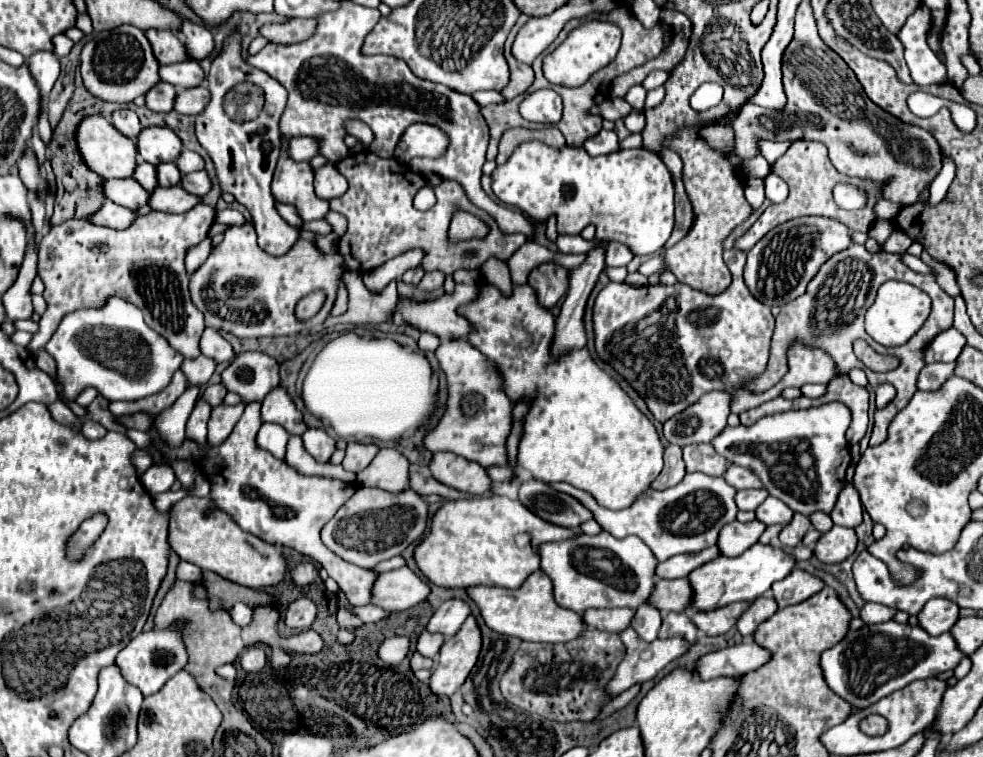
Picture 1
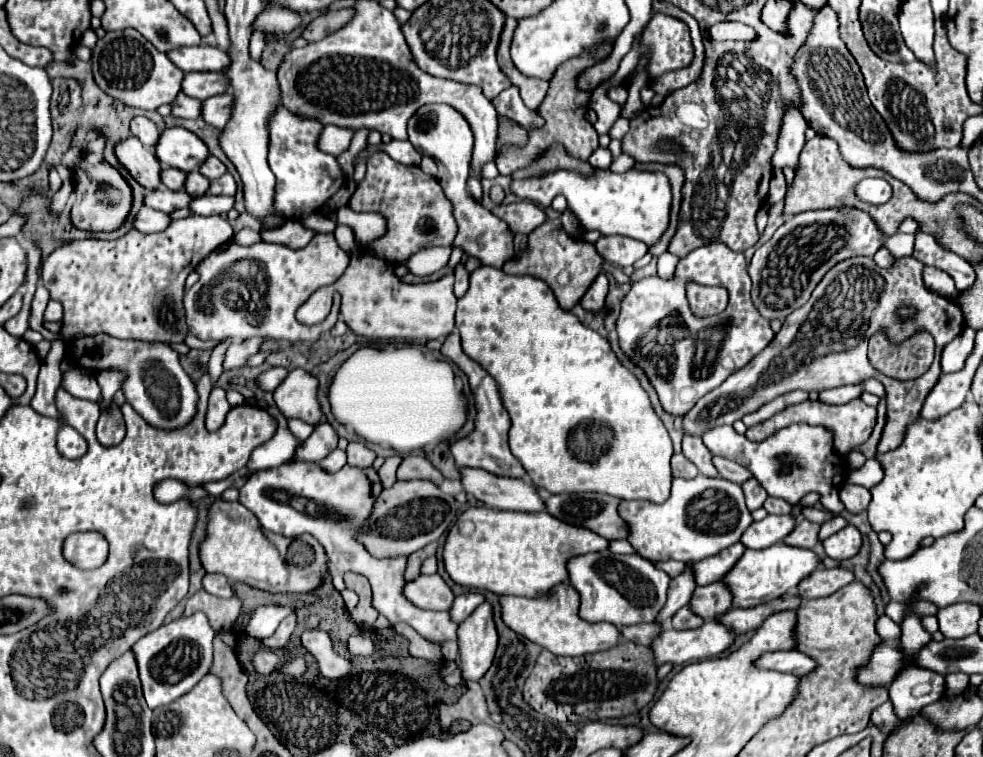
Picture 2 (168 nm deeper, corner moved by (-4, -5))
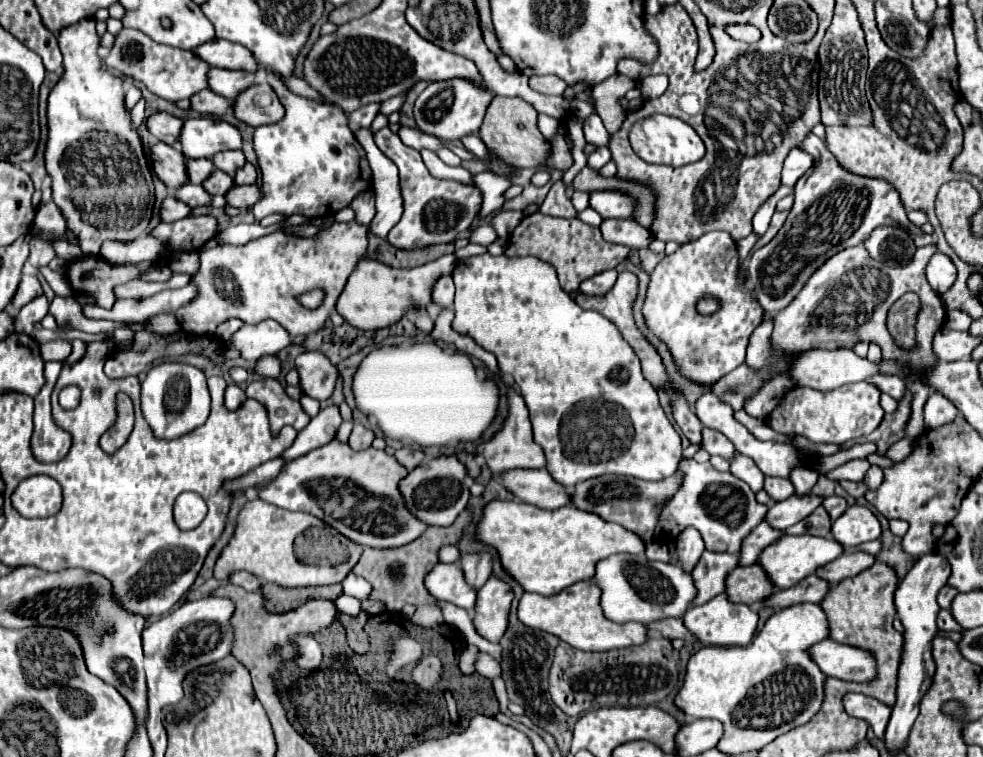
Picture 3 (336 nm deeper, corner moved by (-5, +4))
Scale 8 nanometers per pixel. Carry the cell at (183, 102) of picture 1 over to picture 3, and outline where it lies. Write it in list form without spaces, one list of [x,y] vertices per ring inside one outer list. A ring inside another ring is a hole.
[[[266,82],[250,86],[234,100],[234,116],[250,126],[272,124],[284,118],[284,106]]]

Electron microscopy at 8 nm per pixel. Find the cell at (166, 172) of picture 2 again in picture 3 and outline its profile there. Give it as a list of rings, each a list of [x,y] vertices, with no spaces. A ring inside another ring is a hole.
[[[192,158],[188,160],[188,178],[190,182],[196,182],[196,184],[202,184],[214,170],[214,164],[210,158]]]

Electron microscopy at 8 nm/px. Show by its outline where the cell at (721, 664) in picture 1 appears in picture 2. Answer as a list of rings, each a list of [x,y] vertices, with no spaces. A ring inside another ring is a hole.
[[[773,651],[773,653],[763,653],[759,659],[755,659],[755,667],[775,669],[801,677],[815,667],[815,661],[799,651]]]

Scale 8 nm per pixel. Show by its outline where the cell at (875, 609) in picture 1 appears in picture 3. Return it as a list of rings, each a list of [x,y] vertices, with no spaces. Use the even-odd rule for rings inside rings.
[[[944,586],[944,588],[940,590],[940,594],[938,594],[938,602],[940,602],[940,606],[946,608],[946,610],[950,610],[950,604],[952,604],[952,600],[954,600],[956,594],[958,594],[956,588],[952,588],[952,586]]]

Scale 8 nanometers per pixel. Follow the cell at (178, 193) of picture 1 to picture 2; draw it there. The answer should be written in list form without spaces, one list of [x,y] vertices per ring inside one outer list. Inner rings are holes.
[[[201,195],[193,197],[189,203],[193,215],[225,215],[233,209],[231,197],[215,197],[215,195]]]

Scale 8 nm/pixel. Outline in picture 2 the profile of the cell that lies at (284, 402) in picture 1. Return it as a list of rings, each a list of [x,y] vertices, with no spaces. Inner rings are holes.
[[[295,369],[273,393],[277,409],[285,419],[301,419],[309,425],[321,421],[321,409],[317,403],[317,379],[303,371]]]

